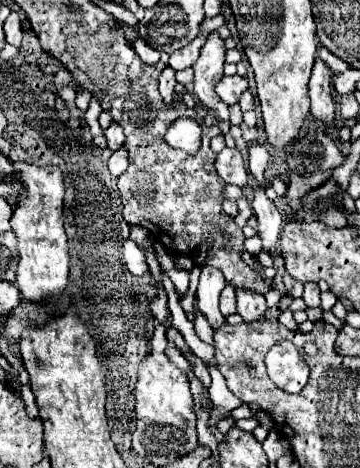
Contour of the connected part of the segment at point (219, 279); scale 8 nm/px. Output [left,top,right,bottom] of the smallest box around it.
[196,264,226,328]

